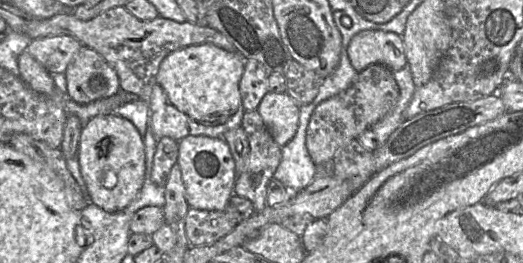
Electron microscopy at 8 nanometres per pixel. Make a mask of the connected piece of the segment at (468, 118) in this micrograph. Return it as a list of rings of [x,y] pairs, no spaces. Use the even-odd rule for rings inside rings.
[[[497,93],[470,102],[456,102],[446,106],[422,112],[404,122],[389,136],[387,141],[373,151],[375,172],[406,159],[419,149],[443,138],[464,132],[476,125],[494,120],[507,112]]]

